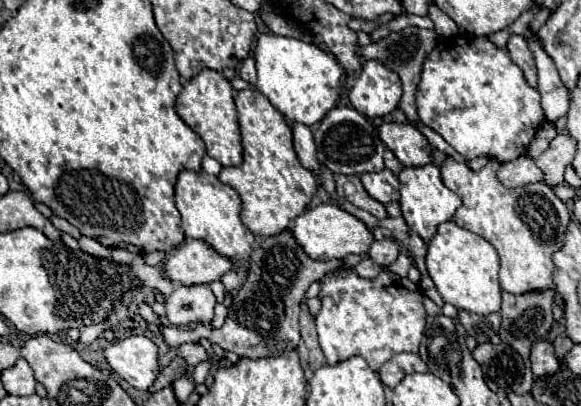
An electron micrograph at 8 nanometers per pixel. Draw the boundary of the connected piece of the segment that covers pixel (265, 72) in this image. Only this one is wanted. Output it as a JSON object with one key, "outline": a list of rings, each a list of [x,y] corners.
{"outline":[[[260,34],[256,42],[254,58],[258,70],[256,88],[290,122],[312,126],[320,122],[336,106],[342,90],[344,70],[334,56],[326,54],[318,46],[288,36]]]}

